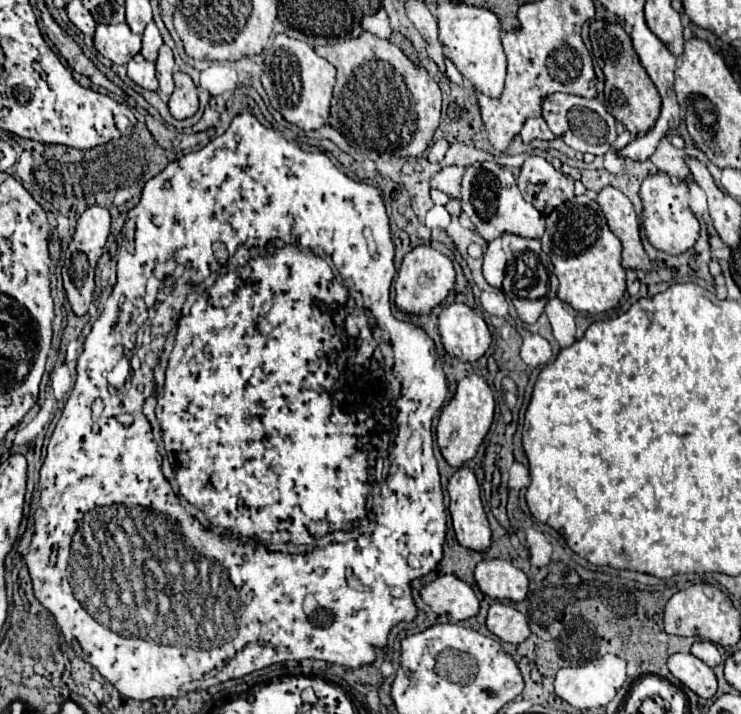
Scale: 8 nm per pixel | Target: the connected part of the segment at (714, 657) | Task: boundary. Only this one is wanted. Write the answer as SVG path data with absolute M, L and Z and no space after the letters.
M697 640L693 646L691 646L691 654L697 656L699 660L703 660L707 666L715 668L717 664L721 664L721 654L717 650L717 646L709 640Z

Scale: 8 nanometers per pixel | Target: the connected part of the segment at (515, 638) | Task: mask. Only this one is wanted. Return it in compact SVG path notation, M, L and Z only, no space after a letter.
M501 602L491 604L485 626L497 638L501 638L503 642L509 642L509 644L521 644L529 636L527 618L519 610L511 608L507 604L501 604Z

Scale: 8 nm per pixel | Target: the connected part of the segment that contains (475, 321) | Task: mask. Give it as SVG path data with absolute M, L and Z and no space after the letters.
M451 304L439 314L439 334L443 348L449 356L459 358L461 362L479 360L491 346L491 332L481 314L475 314L467 304Z

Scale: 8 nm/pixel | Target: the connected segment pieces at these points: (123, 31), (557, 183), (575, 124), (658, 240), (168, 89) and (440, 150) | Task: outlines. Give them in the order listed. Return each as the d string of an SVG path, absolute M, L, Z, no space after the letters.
M125 22L115 26L99 24L93 40L97 52L113 64L127 64L141 50L141 36L133 34Z
M529 156L525 160L517 186L523 198L543 216L551 214L555 206L573 198L573 180L563 176L541 156Z
M557 92L557 94L551 94L549 98L545 98L545 102L541 102L541 110L543 110L543 118L545 118L547 126L551 128L551 132L557 138L561 138L567 146L571 146L573 150L591 152L591 154L605 154L611 150L611 144L617 138L615 118L595 98L587 100L581 96Z
M657 172L645 178L641 184L641 200L645 208L645 232L649 242L663 252L681 254L689 250L699 238L699 222L689 208L689 184L673 184L665 172Z
M161 46L161 50L159 50L159 58L157 58L157 62L155 62L155 66L157 66L157 80L159 80L159 94L163 96L161 100L163 102L169 102L169 98L167 96L171 96L173 94L173 72L175 72L175 62L173 62L173 52L171 52L171 48L169 46Z
M437 140L433 146L431 146L431 150L427 152L427 160L429 162L441 162L443 160L443 156L445 156L445 152L447 152L447 148L449 148L449 142L447 140Z

